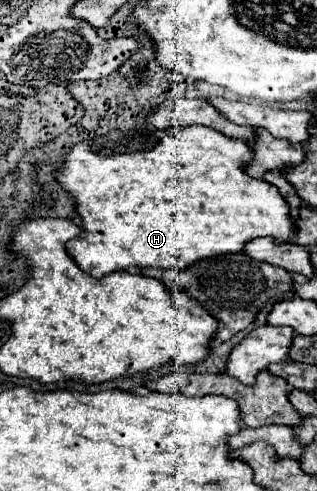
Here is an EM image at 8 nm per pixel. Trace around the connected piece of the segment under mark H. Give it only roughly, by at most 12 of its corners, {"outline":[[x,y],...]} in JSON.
{"outline":[[207,126],[111,130],[55,180],[91,274],[185,268],[293,220]]}

